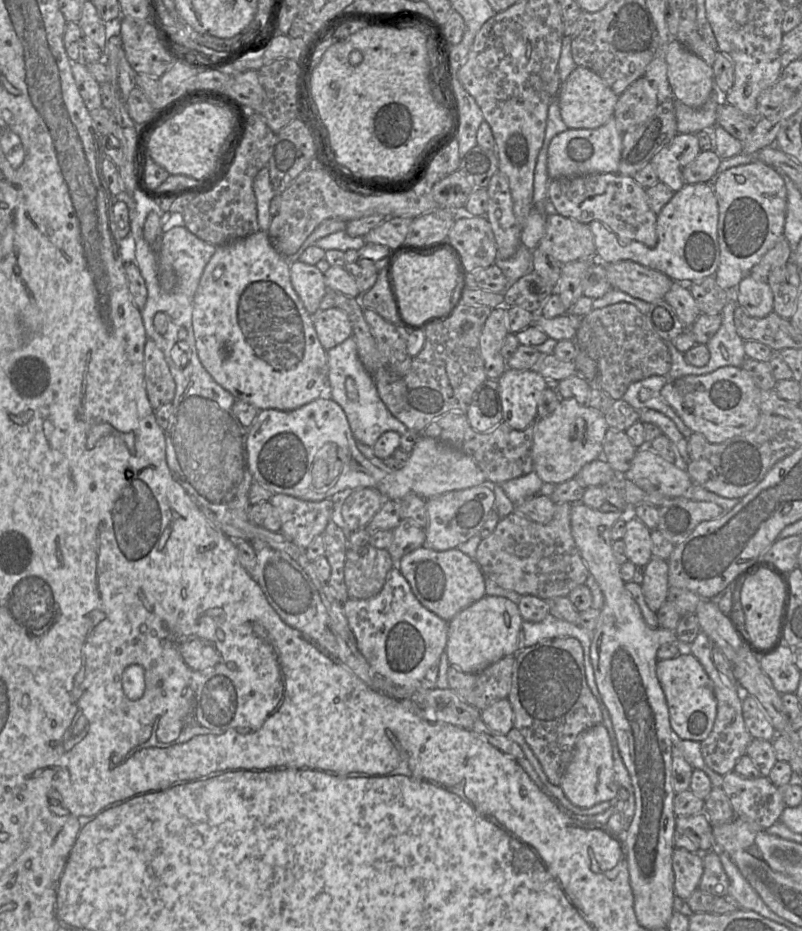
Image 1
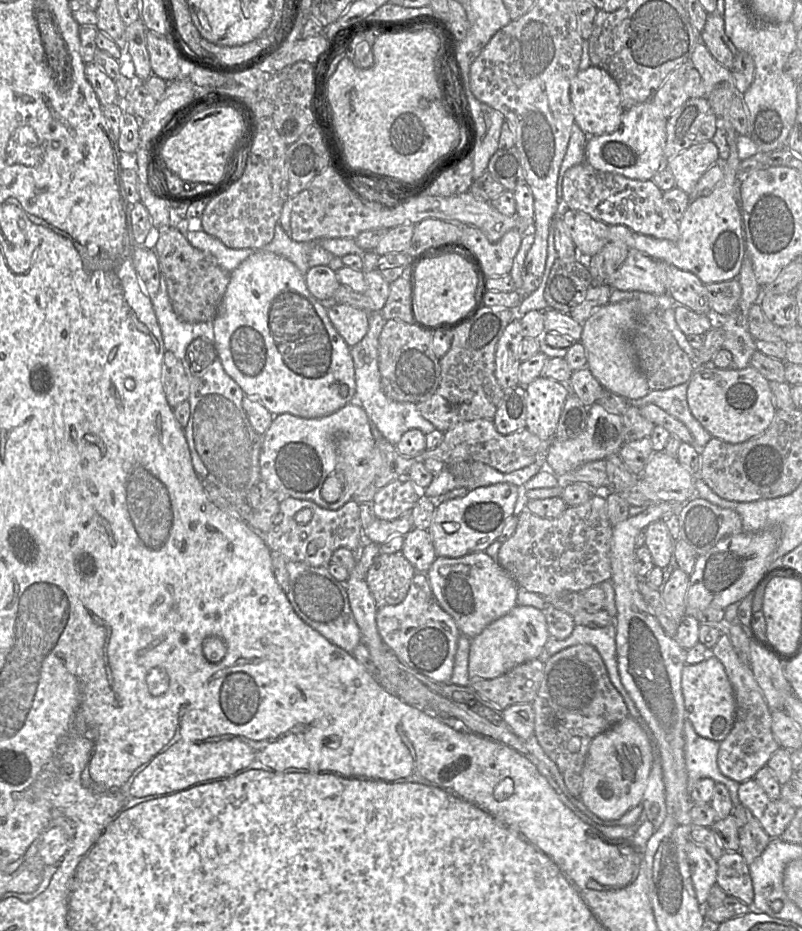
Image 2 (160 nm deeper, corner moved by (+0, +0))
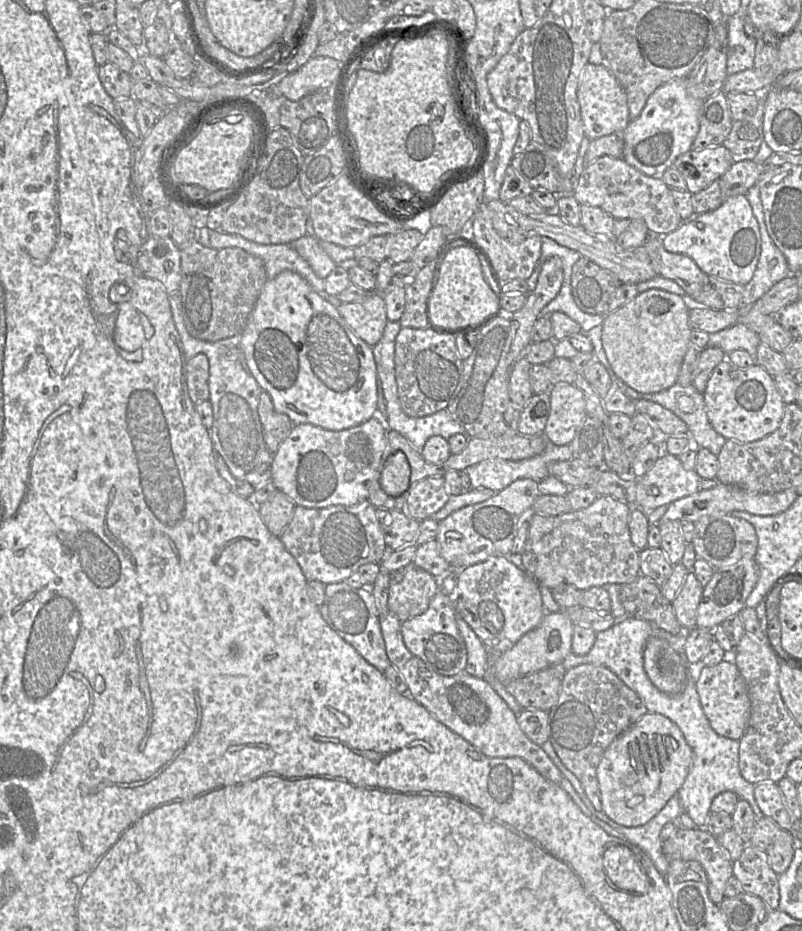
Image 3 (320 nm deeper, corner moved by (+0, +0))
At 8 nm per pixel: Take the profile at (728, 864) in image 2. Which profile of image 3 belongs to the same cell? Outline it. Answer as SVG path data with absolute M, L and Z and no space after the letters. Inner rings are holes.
M746 846L740 857L732 863L732 871L733 877L740 882L744 893L762 899L770 910L778 909L780 900L779 875L769 866L766 851Z

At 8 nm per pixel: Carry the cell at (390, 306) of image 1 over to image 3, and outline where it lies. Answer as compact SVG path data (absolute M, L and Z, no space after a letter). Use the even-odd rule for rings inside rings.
M443 254L437 255L427 266L420 268L414 282L405 287L405 309L398 321L402 327L432 329L428 317L427 303L437 278L440 259L443 256Z

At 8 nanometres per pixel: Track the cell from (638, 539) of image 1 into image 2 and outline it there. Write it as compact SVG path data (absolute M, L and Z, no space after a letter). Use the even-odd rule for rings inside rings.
M662 520L653 522L645 528L643 534L645 546L651 552L654 565L666 568L671 561L676 542L666 524Z

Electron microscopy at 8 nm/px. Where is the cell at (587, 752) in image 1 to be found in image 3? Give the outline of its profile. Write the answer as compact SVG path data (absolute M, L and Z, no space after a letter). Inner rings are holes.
M646 713L609 745L597 768L602 811L612 821L637 827L657 815L683 785L693 752L680 728L658 713Z

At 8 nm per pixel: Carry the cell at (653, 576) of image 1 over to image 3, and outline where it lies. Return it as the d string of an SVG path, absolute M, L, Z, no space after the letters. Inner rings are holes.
M689 572L681 590L671 602L676 618L685 631L697 627L697 609L702 594L702 584L692 572Z

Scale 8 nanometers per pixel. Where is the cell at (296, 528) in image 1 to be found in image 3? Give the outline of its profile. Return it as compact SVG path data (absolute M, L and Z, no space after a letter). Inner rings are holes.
M368 500L352 506L327 508L296 505L279 539L307 581L318 581L325 585L345 582L362 565L380 563L389 551L376 516L376 508Z

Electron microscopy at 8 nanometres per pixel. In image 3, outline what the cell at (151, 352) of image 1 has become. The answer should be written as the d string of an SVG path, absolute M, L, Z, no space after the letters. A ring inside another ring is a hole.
M197 354L185 361L183 377L188 394L194 403L209 399L209 360L205 354Z

